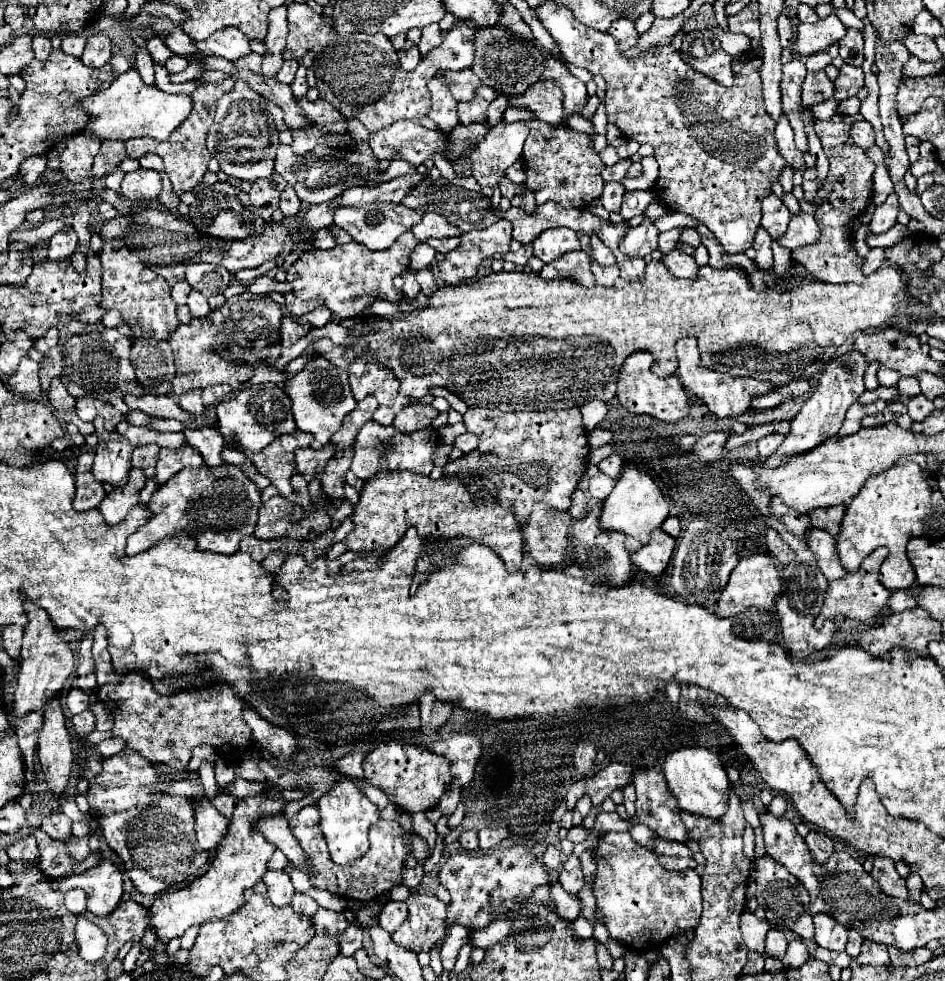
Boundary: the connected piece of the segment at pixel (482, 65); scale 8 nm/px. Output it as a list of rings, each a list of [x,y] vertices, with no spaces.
[[[492,26],[478,28],[474,36],[474,62],[470,70],[474,70],[484,86],[490,86],[502,94],[514,94],[522,92],[528,84],[538,80],[544,68],[544,60],[546,56],[534,42],[526,42],[502,26]]]

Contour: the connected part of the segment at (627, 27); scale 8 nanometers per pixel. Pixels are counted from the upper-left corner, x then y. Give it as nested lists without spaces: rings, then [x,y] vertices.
[[[616,20],[616,22],[610,26],[608,34],[612,34],[612,36],[618,40],[620,50],[630,50],[634,44],[638,44],[638,36],[640,36],[640,34],[636,32],[632,20]]]

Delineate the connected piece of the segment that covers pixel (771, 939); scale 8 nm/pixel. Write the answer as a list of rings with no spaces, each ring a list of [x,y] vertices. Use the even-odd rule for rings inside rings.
[[[776,928],[768,930],[768,934],[766,934],[766,954],[768,956],[782,960],[786,954],[786,944],[788,944],[788,940],[782,930],[776,930]]]

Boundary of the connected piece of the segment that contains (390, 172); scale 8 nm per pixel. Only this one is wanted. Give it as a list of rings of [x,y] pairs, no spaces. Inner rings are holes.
[[[394,160],[391,161],[388,169],[382,174],[382,182],[392,180],[405,174],[412,174],[414,172],[416,172],[416,167],[403,160]]]

